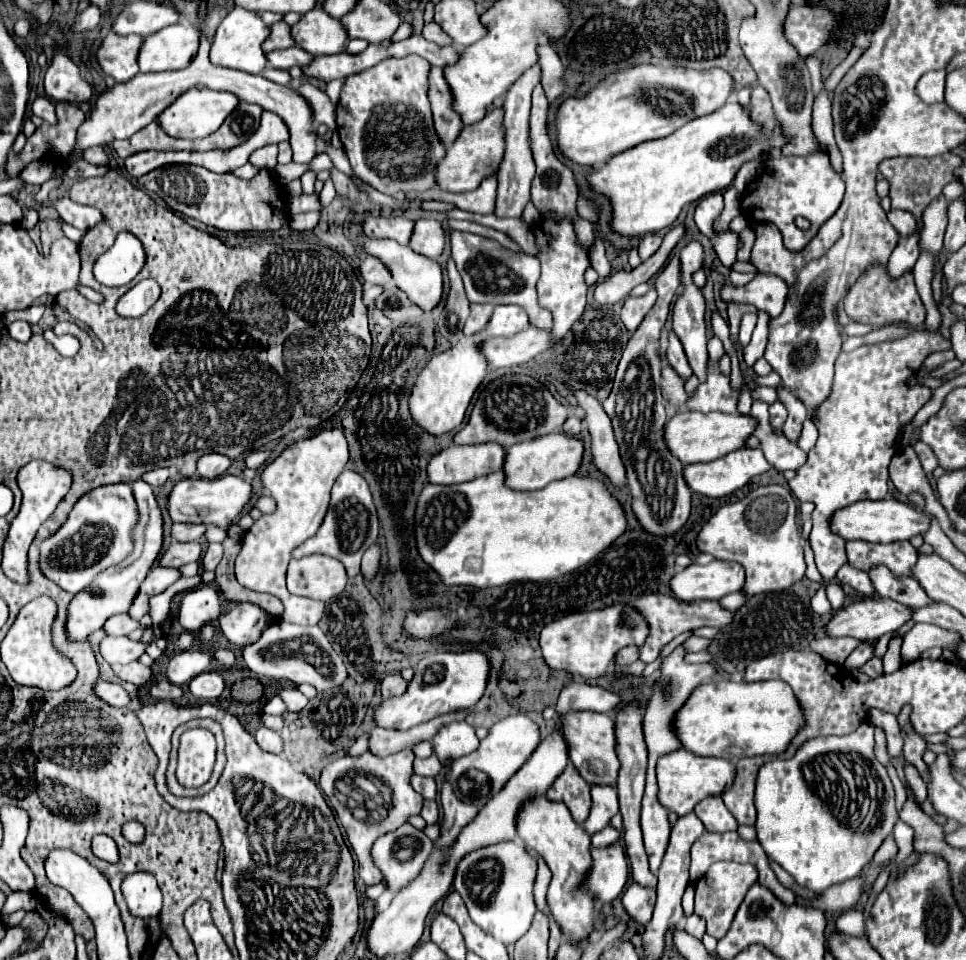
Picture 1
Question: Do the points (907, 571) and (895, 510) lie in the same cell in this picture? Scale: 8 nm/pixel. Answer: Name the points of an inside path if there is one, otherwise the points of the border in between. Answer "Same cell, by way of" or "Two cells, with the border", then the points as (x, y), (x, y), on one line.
Two cells, with the border (846, 542), (850, 540), (861, 540), (868, 541), (869, 543), (885, 544), (892, 543), (895, 541), (909, 540)

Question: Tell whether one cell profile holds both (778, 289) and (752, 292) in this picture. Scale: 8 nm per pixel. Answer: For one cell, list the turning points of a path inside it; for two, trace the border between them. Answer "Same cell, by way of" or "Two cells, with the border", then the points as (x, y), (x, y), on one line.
Same cell, by way of (764, 292)

